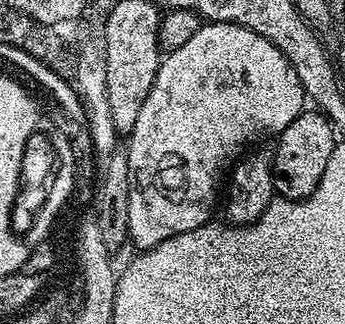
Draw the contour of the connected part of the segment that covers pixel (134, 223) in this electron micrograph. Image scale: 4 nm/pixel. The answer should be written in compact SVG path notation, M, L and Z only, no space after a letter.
M216 21L206 23L196 31L188 43L182 47L167 52L161 58L158 67L158 78L154 81L152 91L148 91L148 99L144 99L144 107L140 107L140 115L136 119L136 127L128 135L128 167L130 168L130 202L128 203L129 240L135 241L139 250L145 251L164 243L164 239L172 239L172 235L180 235L184 231L192 231L196 227L207 224L214 213L214 200L218 197L218 188L223 188L224 178L228 170L243 156L242 148L253 141L262 141L265 137L277 138L278 134L292 123L304 111L302 104L307 104L308 98L304 87L298 78L298 72L291 67L290 60L274 46L271 41L264 39L256 31L243 25L235 25L233 21Z

